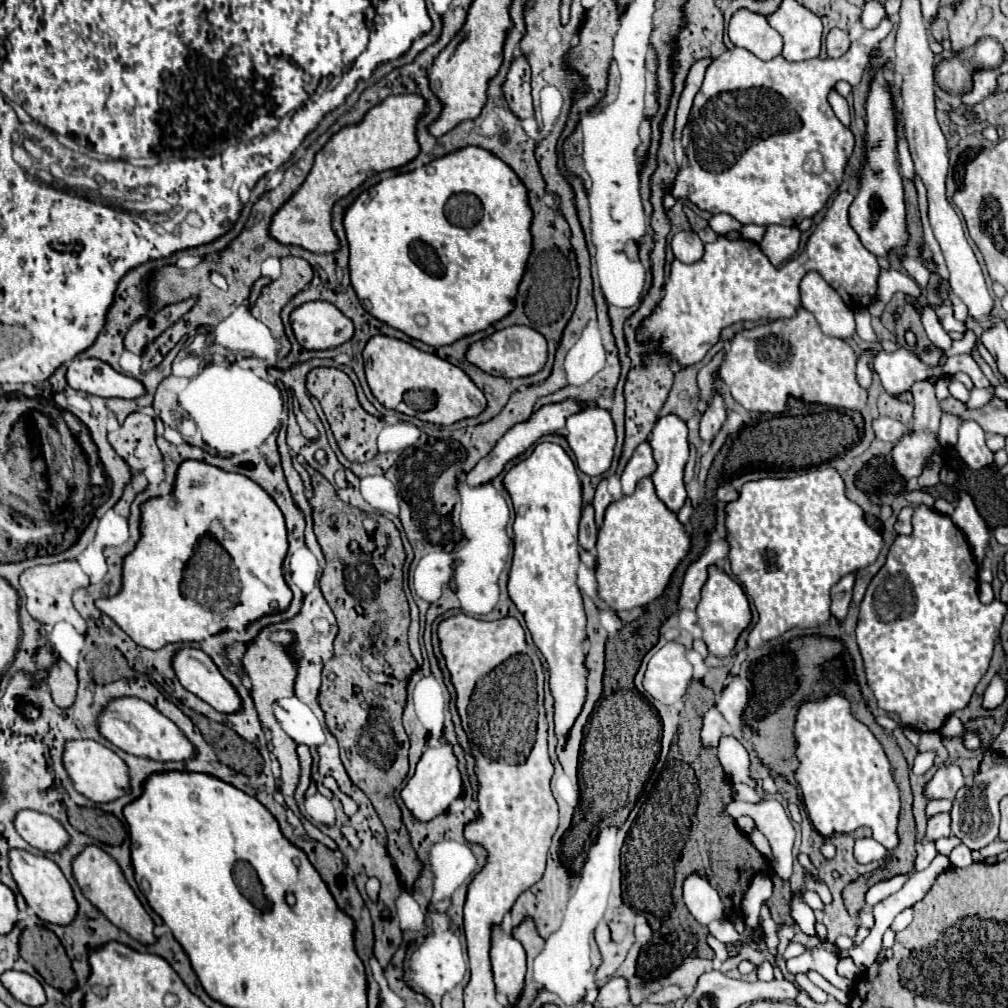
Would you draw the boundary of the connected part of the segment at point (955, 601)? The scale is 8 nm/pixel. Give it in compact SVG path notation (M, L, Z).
M919 506L913 514L913 532L895 538L885 566L875 574L865 592L859 610L857 644L865 660L867 680L879 706L899 714L905 726L921 732L939 730L949 714L967 706L977 682L989 668L1007 606L1001 602L995 602L995 606L979 602L977 574L979 566L965 534L949 516L943 516L929 506Z

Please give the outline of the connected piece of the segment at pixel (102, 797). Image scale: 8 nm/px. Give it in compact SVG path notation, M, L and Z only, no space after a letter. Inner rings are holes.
M67 740L63 750L63 766L75 790L93 802L111 802L129 790L129 776L123 760L95 740Z

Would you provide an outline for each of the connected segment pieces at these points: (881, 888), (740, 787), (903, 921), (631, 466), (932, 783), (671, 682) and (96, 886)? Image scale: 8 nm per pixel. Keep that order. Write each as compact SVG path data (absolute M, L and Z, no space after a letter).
M897 874L897 876L893 876L891 880L881 880L881 882L873 884L873 886L867 890L867 894L865 894L867 906L875 906L877 902L881 902L883 898L887 898L889 894L897 892L897 890L909 880L909 876L911 876L911 874Z
M733 784L733 798L745 800L745 802L759 802L759 798L755 796L755 790L747 784Z
M909 907L898 914L897 918L894 919L893 923L891 924L891 929L897 933L904 930L913 919L913 911L912 907Z
M643 442L635 448L633 456L629 458L629 462L625 464L625 470L621 474L623 496L629 496L635 490L637 482L643 476L651 476L653 470L655 470L655 460L653 460L653 454L651 454L651 446L647 442Z
M947 764L947 766L937 768L933 778L923 786L923 796L927 800L939 800L939 798L953 800L955 792L963 784L965 784L965 778L963 778L959 766L957 764Z
M669 642L651 656L643 676L643 690L647 696L673 706L683 698L691 680L693 666L685 658L685 646Z
M95 844L85 846L83 852L73 860L71 866L73 866L73 876L75 876L77 884L81 886L83 896L95 908L99 908L105 914L105 918L109 918L109 922L113 922L117 928L125 930L129 936L133 936L135 940L139 940L143 944L155 942L155 936L153 936L153 920L145 912L145 908L139 902L139 898L135 896L133 888L123 878L123 872L121 872L119 864L103 848L95 846Z

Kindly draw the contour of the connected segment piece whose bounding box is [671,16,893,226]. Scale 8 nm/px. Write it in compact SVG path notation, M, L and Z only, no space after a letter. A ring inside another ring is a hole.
M885 16L877 28L865 30L859 40L851 42L851 48L841 58L789 62L783 56L777 56L763 62L743 48L727 50L723 56L715 58L705 72L701 90L693 100L689 122L683 128L681 142L689 166L677 172L671 194L675 198L687 198L697 208L711 214L725 212L741 224L799 226L801 220L813 218L839 188L843 170L853 152L853 134L833 114L827 94L839 80L847 80L851 86L861 82L871 50L891 32L891 28L893 24ZM813 150L823 156L823 172L811 172L807 168L807 154Z

